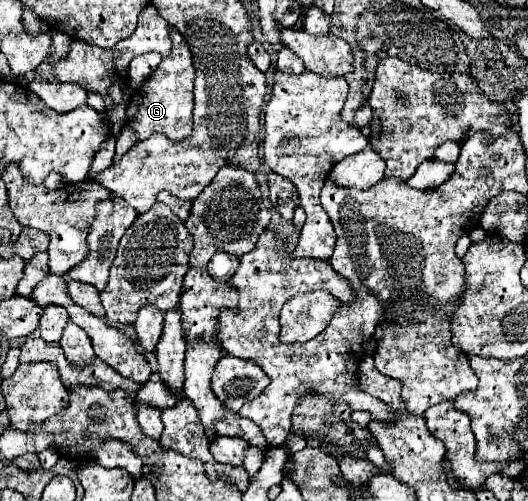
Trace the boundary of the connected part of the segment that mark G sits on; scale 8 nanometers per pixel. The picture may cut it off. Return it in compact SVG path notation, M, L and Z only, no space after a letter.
M169 26L169 36L173 40L171 54L163 56L159 66L153 70L153 74L143 82L139 90L131 94L131 100L125 110L125 126L135 132L137 142L143 138L149 138L151 134L165 134L173 142L181 142L191 136L193 126L193 80L195 80L195 68L191 50L185 42L185 38Z

